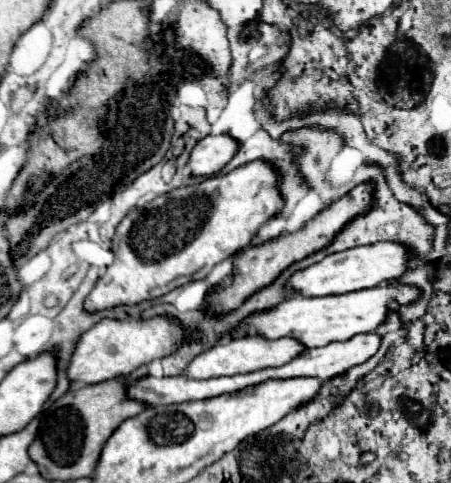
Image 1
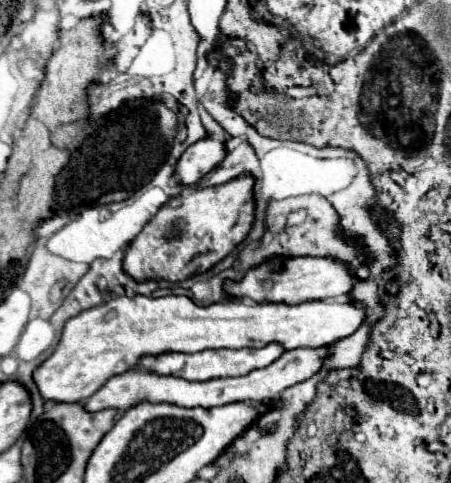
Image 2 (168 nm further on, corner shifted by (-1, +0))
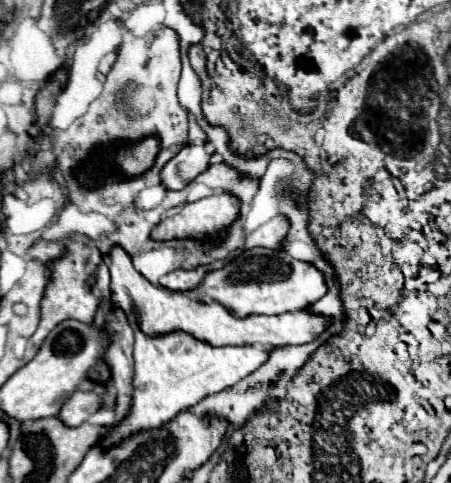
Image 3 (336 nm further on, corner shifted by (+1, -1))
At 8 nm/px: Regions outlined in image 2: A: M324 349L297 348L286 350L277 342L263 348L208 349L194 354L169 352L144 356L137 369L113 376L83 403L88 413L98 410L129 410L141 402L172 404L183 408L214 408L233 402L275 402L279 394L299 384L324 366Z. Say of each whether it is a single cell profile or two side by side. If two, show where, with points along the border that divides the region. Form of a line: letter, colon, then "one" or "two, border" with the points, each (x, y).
A: two, border (286, 351), (267, 365), (252, 369), (248, 373), (206, 380), (188, 380), (137, 367)

